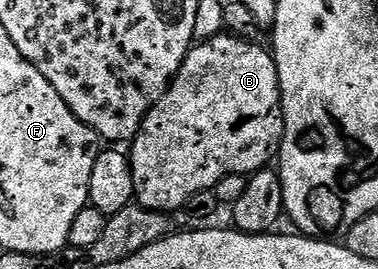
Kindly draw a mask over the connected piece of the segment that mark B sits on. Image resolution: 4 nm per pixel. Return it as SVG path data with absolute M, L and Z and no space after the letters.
M222 34L190 48L171 86L145 115L141 131L131 141L136 203L173 214L176 208L184 209L195 194L213 190L224 176L257 173L270 163L272 156L274 159L285 134L281 83L272 51L257 44L252 39Z

